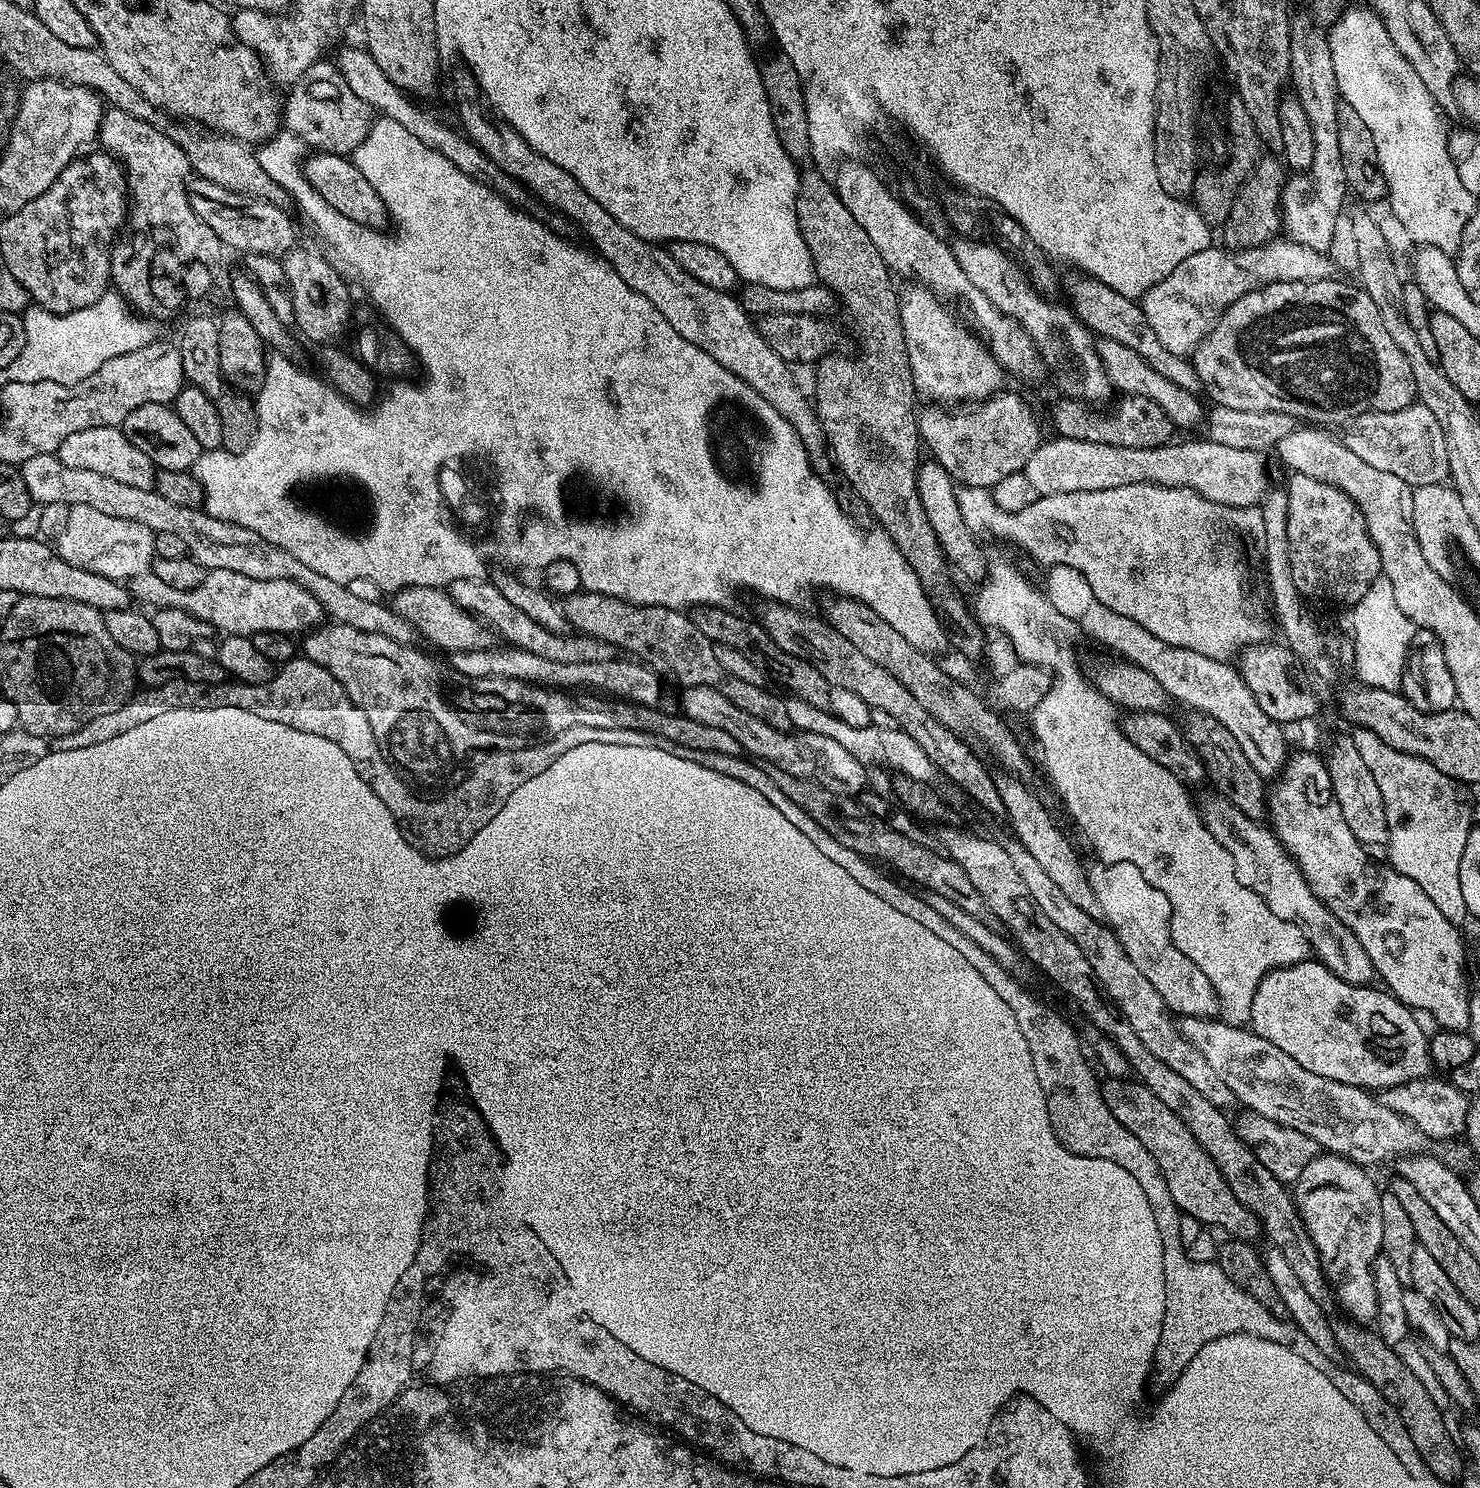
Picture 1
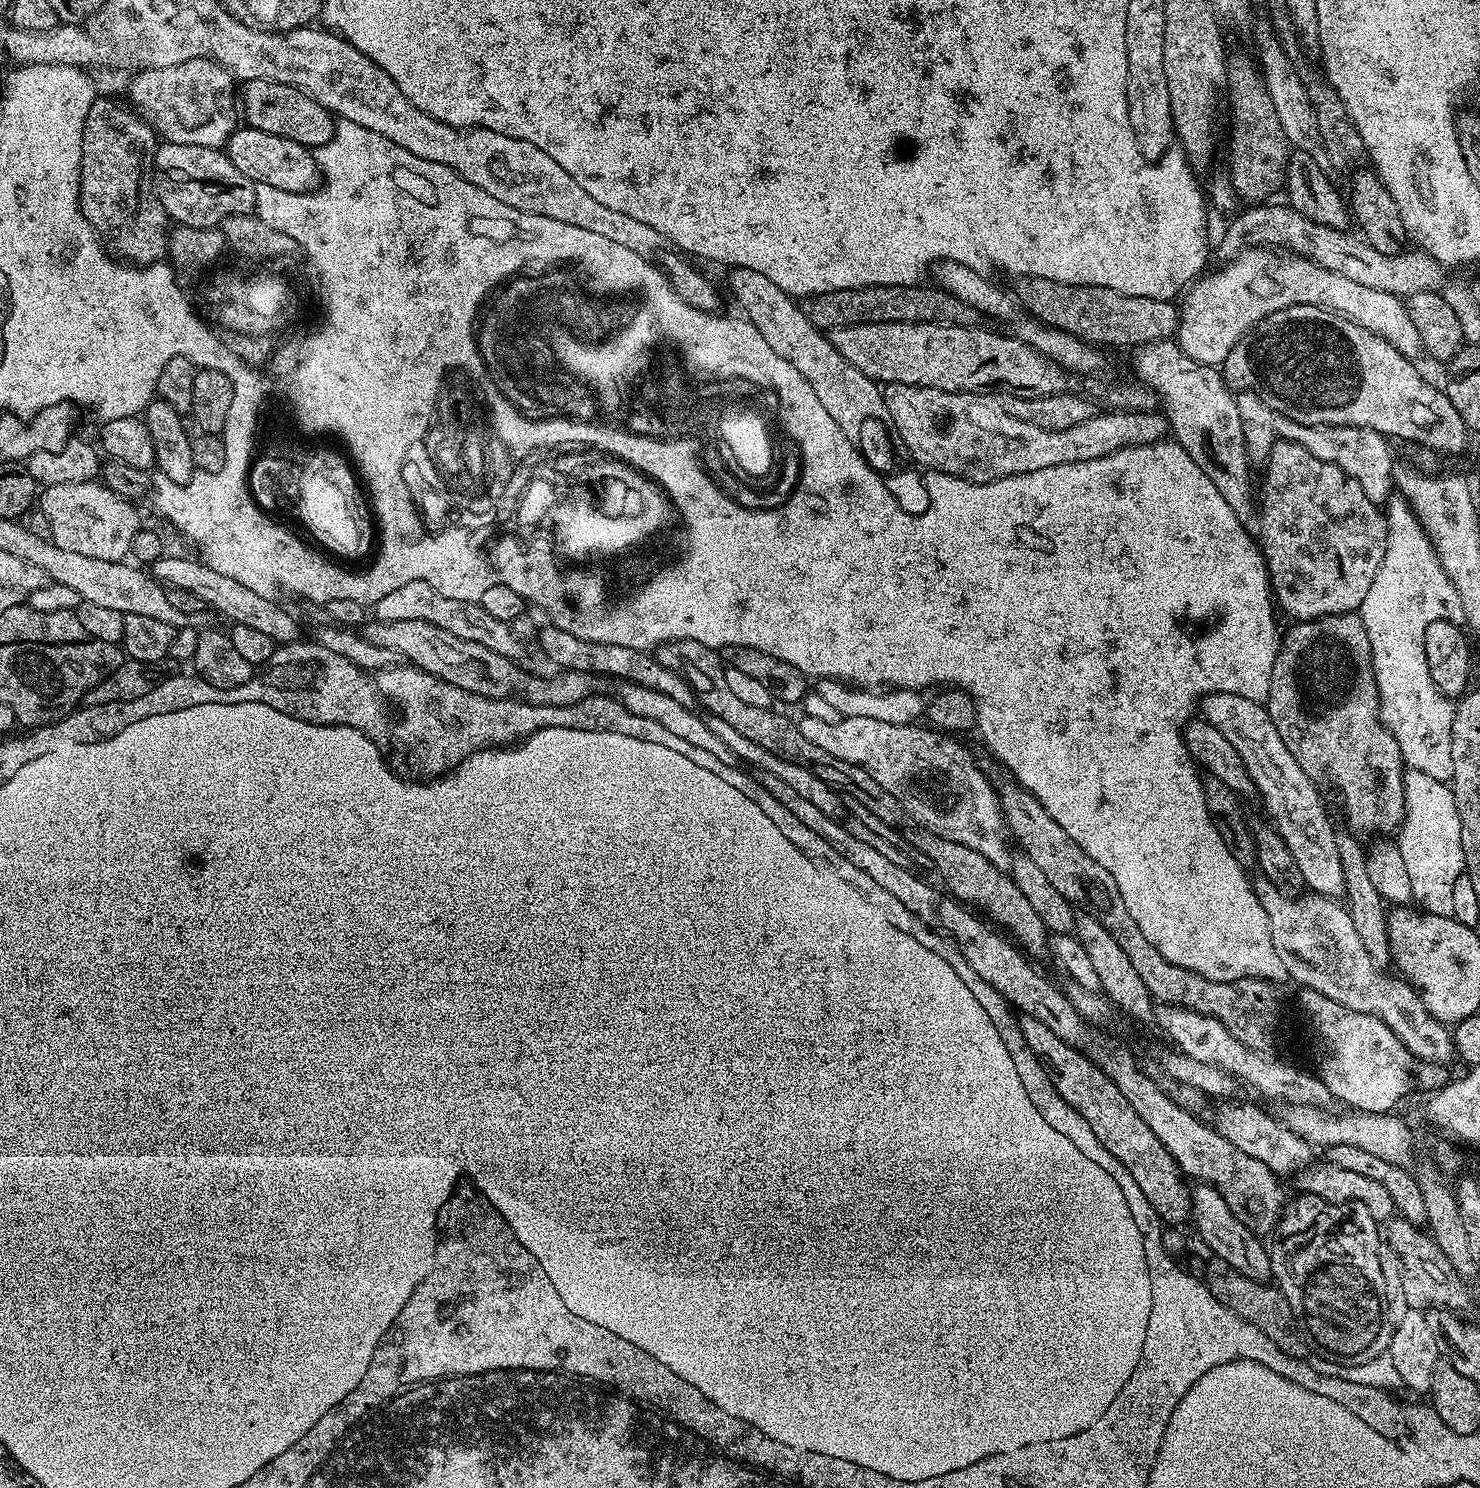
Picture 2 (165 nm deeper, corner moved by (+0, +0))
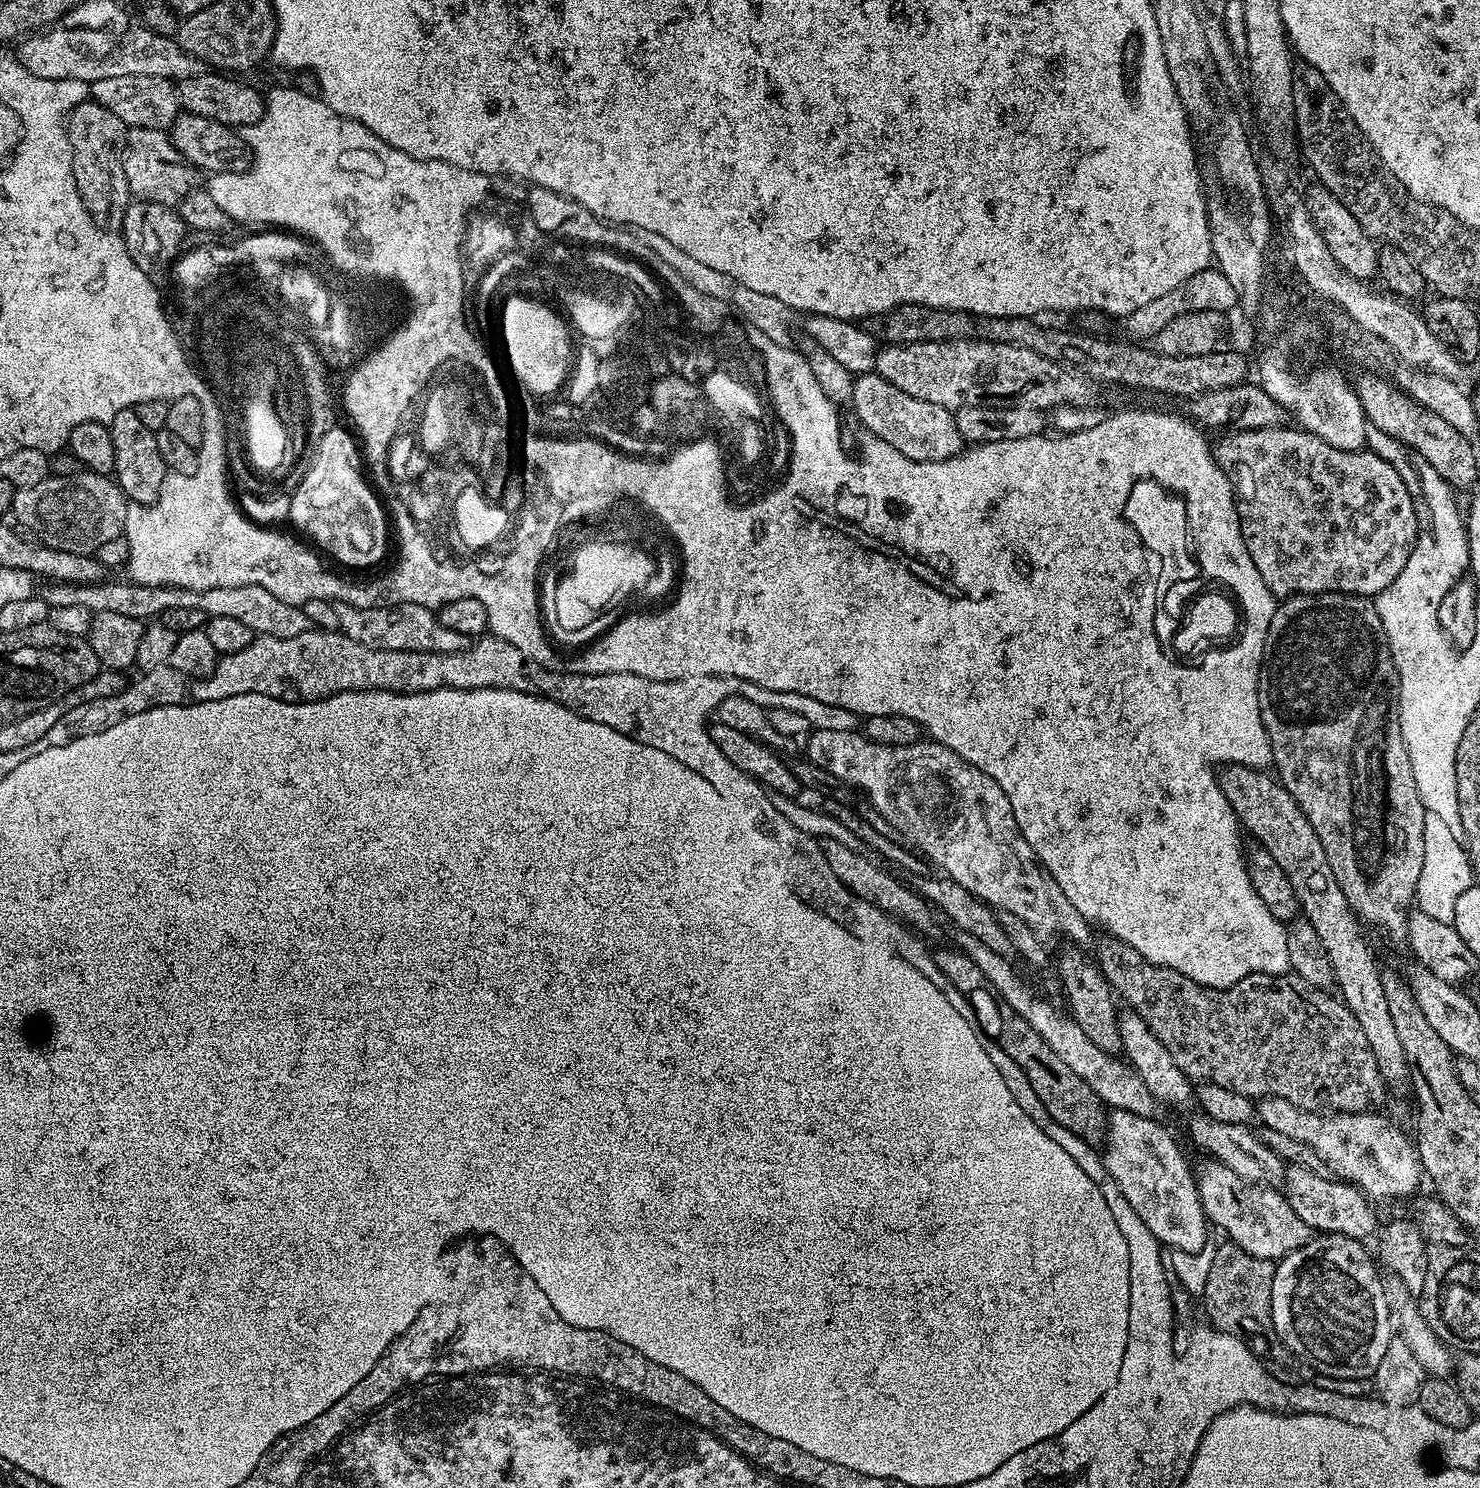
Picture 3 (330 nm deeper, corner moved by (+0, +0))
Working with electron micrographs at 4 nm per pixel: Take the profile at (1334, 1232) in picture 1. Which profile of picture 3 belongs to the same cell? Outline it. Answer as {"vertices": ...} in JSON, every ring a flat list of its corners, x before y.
{"vertices":[[1339,1234,1317,1235,1309,1244,1283,1256,1276,1264,1270,1302,1272,1321,1278,1338,1301,1360,1312,1367,1313,1373,1338,1379,1375,1377,1378,1362,1386,1354,1386,1346,1394,1338,1394,1321,1388,1310,1389,1293,1376,1274,1377,1265,1368,1261,1361,1241]]}

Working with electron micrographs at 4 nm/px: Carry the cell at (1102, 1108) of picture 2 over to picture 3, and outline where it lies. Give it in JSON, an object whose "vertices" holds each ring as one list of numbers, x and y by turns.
{"vertices":[[953,948,935,949,936,965,938,970,942,970,942,974,946,974,949,982,967,996,969,1004,977,1012,977,1025,985,1033,994,1034,1001,1050,1010,1054,1022,1074,1026,1074,1030,1086,1034,1086,1034,1094,1038,1094,1038,1102,1046,1106,1050,1118,1054,1118,1058,1126,1070,1130,1090,1146,1099,1145,1106,1136,1106,1106,1100,1101,1098,1094,1082,1078,1078,1078,1078,1074,1074,1074,1074,1070,1070,1070,1070,1066,1066,1066,1066,1062,1062,1062,1062,1058,1058,1058,1058,1054,1054,1054,1054,1050,1046,1046,1046,1042,1042,1042,1042,1034,1038,1034,1038,1030,1034,1030,1034,1026,1030,1026,1026,1018,1010,1010,1008,1003,988,985,982,970,978,970,978,966,970,962,968,955]]}

